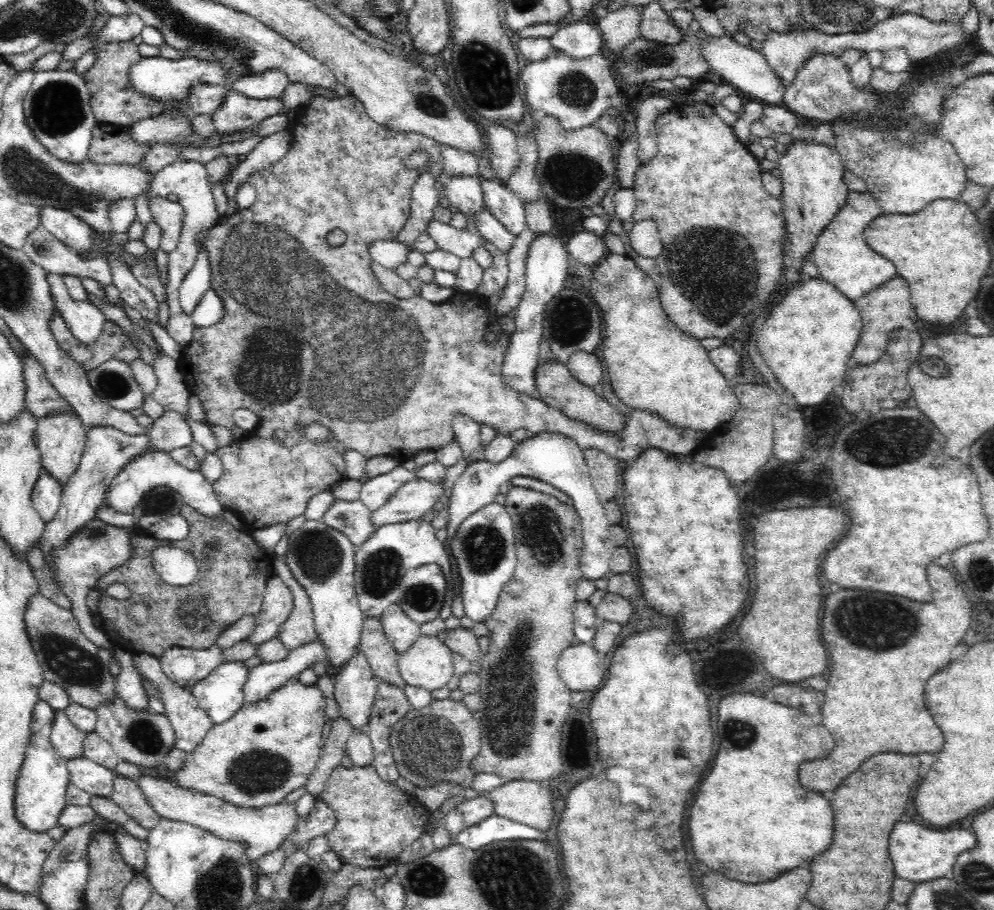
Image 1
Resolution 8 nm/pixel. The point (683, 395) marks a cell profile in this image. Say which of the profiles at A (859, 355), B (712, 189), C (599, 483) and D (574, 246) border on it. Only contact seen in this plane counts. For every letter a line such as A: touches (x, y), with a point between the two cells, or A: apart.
A: apart
B: touches (659, 298)
C: apart
D: touches (601, 259)

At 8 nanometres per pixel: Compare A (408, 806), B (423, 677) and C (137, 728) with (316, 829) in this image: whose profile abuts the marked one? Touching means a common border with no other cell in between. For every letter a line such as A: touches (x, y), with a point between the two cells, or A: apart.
A: touches (333, 814)
B: apart
C: apart

